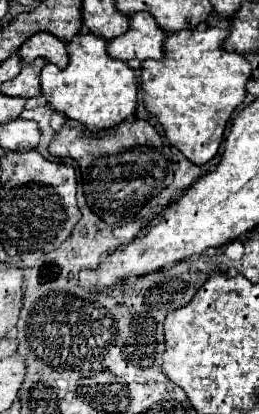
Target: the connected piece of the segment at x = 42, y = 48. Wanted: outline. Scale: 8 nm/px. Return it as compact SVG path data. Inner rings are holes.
M39 32L31 36L21 48L19 48L23 62L33 62L35 58L45 58L51 64L57 64L59 68L65 68L69 64L67 56L67 44L53 34Z

